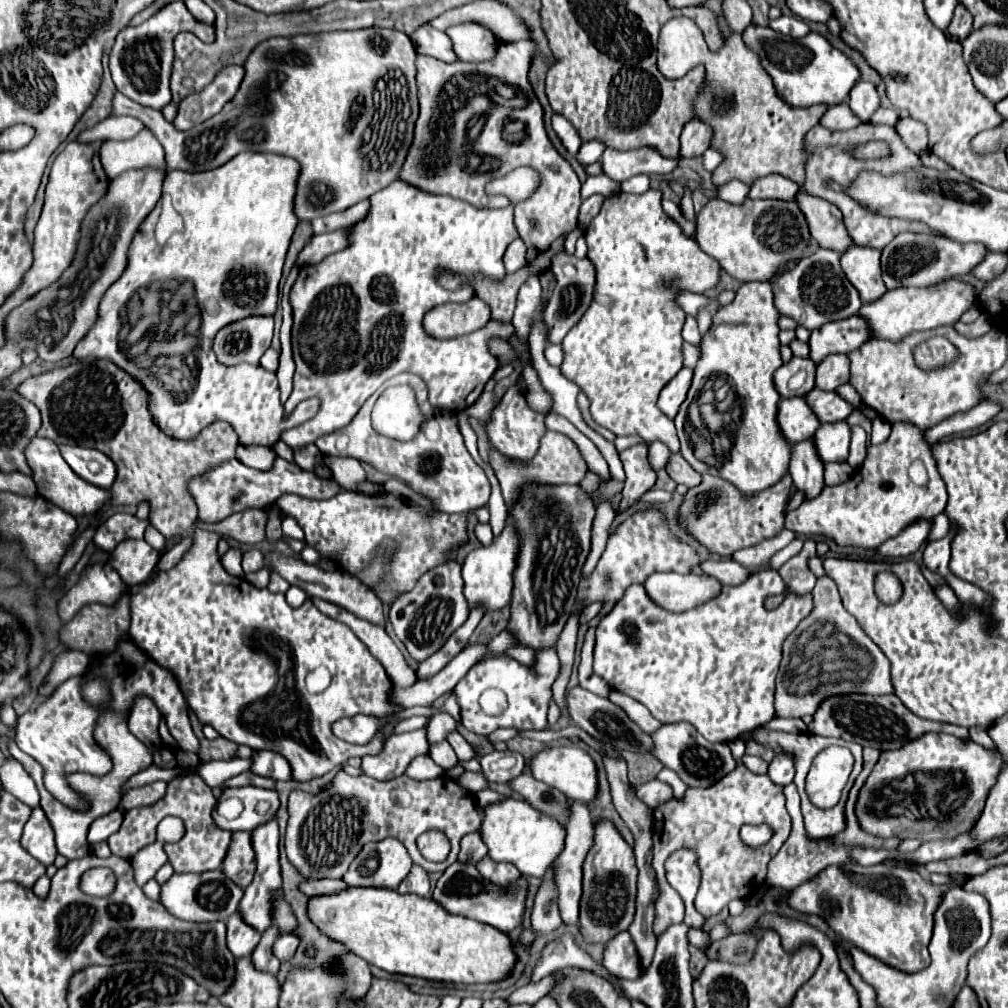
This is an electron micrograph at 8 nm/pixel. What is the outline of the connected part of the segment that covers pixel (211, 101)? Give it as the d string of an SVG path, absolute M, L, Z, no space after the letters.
M242 66L222 68L216 74L214 82L210 82L204 90L196 92L196 94L188 94L180 102L178 114L172 120L174 128L176 130L190 130L192 126L218 114L222 110L222 106L236 94L242 78L244 78Z

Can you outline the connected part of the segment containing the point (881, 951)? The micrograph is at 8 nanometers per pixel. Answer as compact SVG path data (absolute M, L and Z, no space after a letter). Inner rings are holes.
M848 862L844 866L828 866L810 882L798 886L790 894L790 906L800 912L818 914L822 916L832 930L852 946L868 952L870 956L886 962L892 968L902 972L918 972L930 964L928 942L932 938L932 924L934 924L934 910L940 904L940 896L950 886L934 886L930 880L924 880L918 872L906 868L894 868L888 864L878 866L860 866L856 862Z

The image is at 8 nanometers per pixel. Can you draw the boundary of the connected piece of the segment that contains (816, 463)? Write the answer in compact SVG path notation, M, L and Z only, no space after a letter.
M804 440L792 446L790 474L798 490L806 492L806 498L814 498L824 488L824 462L820 460L814 440Z

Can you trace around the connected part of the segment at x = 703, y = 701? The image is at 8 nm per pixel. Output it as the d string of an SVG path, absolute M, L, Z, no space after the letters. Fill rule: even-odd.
M776 570L758 572L740 586L722 586L722 592L716 598L678 614L654 606L644 586L632 584L626 588L624 598L616 602L596 628L594 672L604 678L612 690L642 702L662 724L684 720L696 726L710 742L730 742L746 732L754 732L774 718L774 680L782 660L782 644L812 608L812 594L800 596L788 592ZM784 592L786 598L780 608L764 608L764 598L768 594Z

